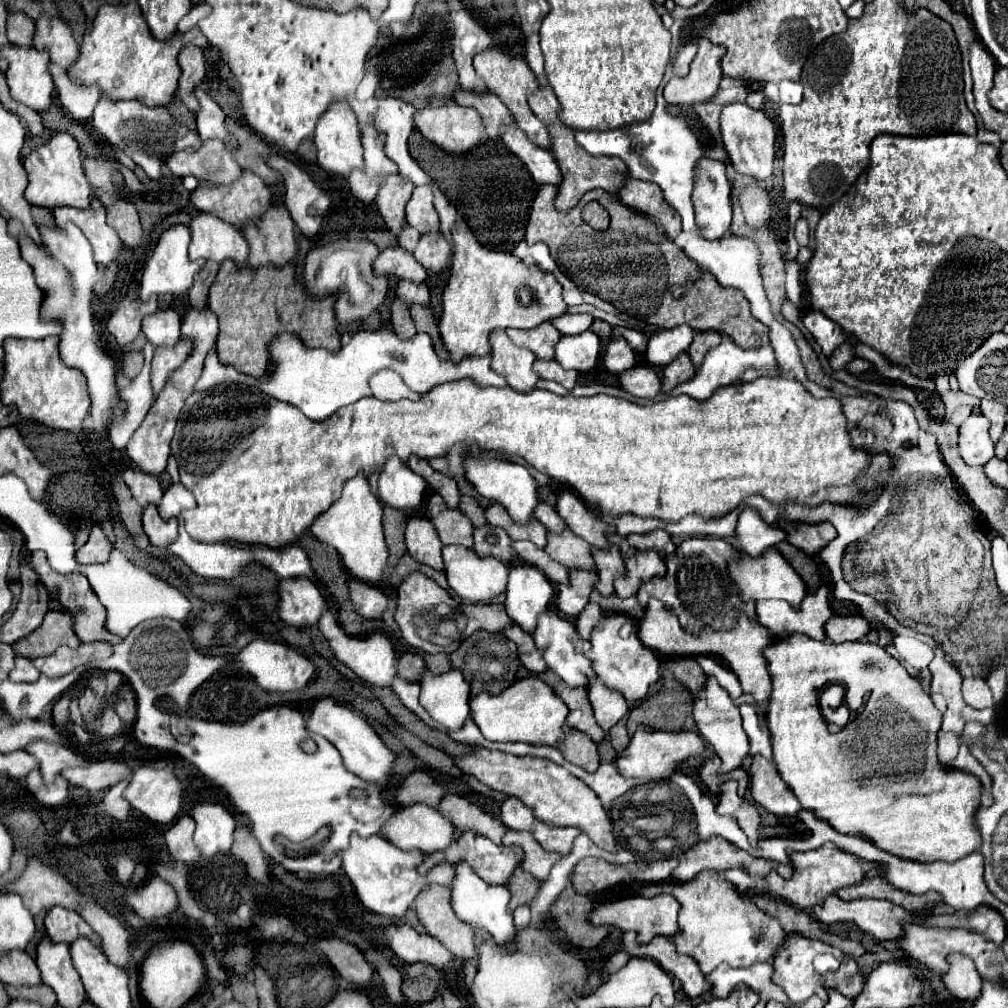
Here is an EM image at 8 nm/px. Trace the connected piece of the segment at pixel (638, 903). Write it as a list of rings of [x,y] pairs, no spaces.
[[[661,894],[655,898],[623,898],[617,902],[599,904],[589,914],[589,924],[593,924],[593,926],[617,926],[621,930],[633,930],[633,932],[637,932],[637,940],[647,942],[655,934],[673,936],[677,932],[677,912],[679,912],[679,902],[673,896]]]

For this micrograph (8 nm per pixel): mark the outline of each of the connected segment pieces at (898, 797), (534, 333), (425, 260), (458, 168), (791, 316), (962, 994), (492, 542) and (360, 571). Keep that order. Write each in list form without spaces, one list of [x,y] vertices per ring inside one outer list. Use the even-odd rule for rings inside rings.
[[[799,632],[785,636],[785,640],[781,640],[781,636],[771,636],[763,656],[773,680],[767,706],[767,728],[773,742],[773,760],[781,778],[797,796],[803,810],[811,810],[817,818],[829,822],[841,834],[863,836],[885,852],[923,864],[935,860],[955,862],[979,850],[981,836],[977,836],[975,812],[981,804],[981,782],[973,774],[949,770],[937,762],[937,732],[941,730],[941,712],[935,708],[921,682],[909,676],[909,672],[893,656],[873,642],[817,642],[809,636],[801,636]],[[833,678],[849,678],[847,686],[863,686],[863,678],[873,678],[873,686],[869,684],[871,696],[867,708],[863,708],[859,714],[859,720],[873,720],[873,724],[861,724],[855,720],[835,734],[829,732],[827,722],[819,714],[819,692],[827,682],[833,682]],[[801,684],[809,684],[809,694],[801,694]],[[891,760],[895,760],[895,770],[907,772],[883,778],[859,778],[859,770],[891,770]]]
[[[549,322],[539,324],[537,328],[531,328],[531,330],[507,328],[505,332],[513,340],[513,344],[529,348],[537,358],[543,358],[543,360],[551,360],[553,358],[555,344],[561,338],[557,328],[553,328],[553,324],[549,324]]]
[[[425,232],[415,248],[415,258],[419,264],[435,274],[451,264],[451,244],[441,236],[441,232]]]
[[[413,132],[409,138],[409,150],[419,166],[445,192],[457,212],[461,212],[481,244],[493,250],[511,252],[525,238],[525,224],[531,202],[537,194],[537,184],[525,164],[503,144],[487,140],[457,156],[421,138],[419,132]]]
[[[785,300],[785,302],[783,302],[783,316],[785,316],[785,320],[789,320],[789,322],[797,324],[797,326],[799,326],[799,330],[803,330],[803,332],[805,332],[803,324],[801,324],[799,310],[797,310],[797,306],[795,306],[795,304],[791,304],[789,300]]]
[[[949,956],[949,972],[943,974],[943,982],[959,1000],[975,1002],[981,994],[981,976],[969,956]]]
[[[485,524],[481,528],[475,528],[473,540],[475,540],[473,550],[481,556],[495,556],[495,558],[503,560],[505,564],[511,564],[517,556],[511,548],[511,538],[507,536],[507,532],[503,528]]]
[[[359,472],[355,478],[351,478],[345,488],[341,498],[329,506],[327,512],[315,518],[311,532],[325,544],[337,548],[341,554],[347,570],[367,582],[367,584],[379,584],[385,564],[387,564],[387,544],[383,538],[383,508],[379,498],[371,492],[367,478],[363,472]]]

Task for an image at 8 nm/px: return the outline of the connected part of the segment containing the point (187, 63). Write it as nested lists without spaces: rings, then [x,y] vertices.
[[[185,44],[185,48],[179,52],[179,66],[181,66],[181,78],[179,78],[177,96],[191,112],[197,112],[199,102],[195,96],[195,88],[201,84],[205,76],[203,50],[193,44]]]

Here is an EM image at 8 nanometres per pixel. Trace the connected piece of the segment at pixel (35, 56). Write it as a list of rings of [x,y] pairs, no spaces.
[[[9,44],[7,62],[9,68],[5,72],[5,78],[13,100],[33,108],[35,112],[49,110],[55,90],[55,84],[47,70],[49,54],[33,46],[25,48]]]

